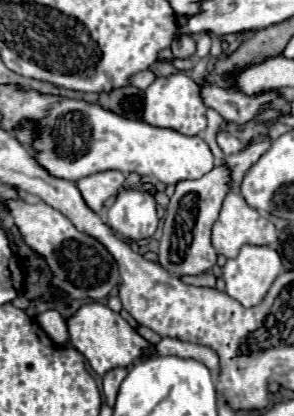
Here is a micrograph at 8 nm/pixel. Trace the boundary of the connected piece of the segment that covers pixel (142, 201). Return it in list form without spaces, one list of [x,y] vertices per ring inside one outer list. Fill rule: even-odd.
[[[121,191],[107,211],[107,225],[129,239],[151,239],[157,225],[157,203],[143,191]]]

